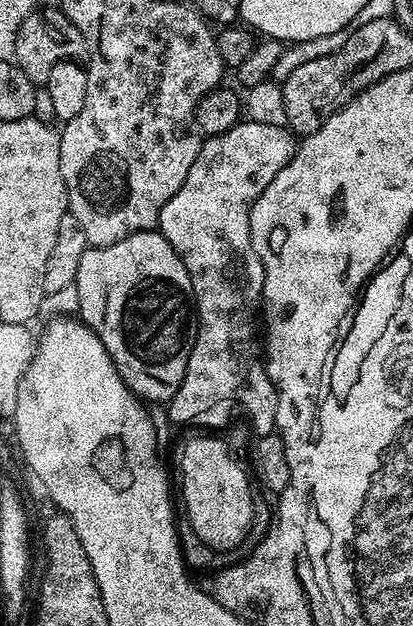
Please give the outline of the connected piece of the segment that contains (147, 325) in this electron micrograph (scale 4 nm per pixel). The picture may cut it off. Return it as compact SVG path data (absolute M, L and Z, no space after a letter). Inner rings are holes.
M157 229L137 231L107 247L87 246L84 257L80 257L76 284L79 291L77 314L81 322L98 332L120 377L147 404L169 404L170 399L176 397L176 389L180 389L180 381L184 381L188 357L192 357L192 345L198 336L198 312L194 305L192 281L176 249L172 249L172 245ZM138 287L142 290L142 304L138 307L137 315L134 302L138 299Z

